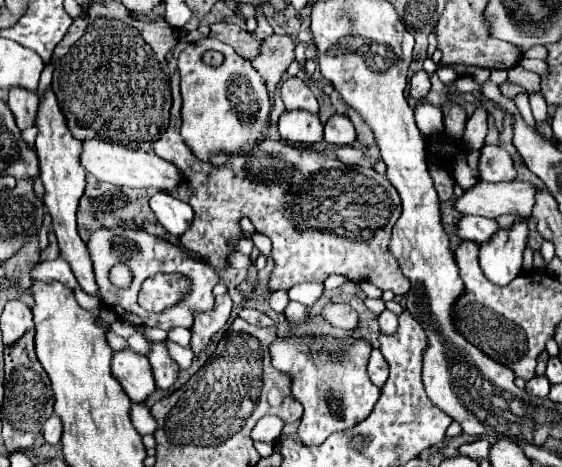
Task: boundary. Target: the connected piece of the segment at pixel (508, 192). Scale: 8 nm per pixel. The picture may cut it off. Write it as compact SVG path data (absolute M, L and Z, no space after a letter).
M479 181L471 191L465 191L463 197L457 199L455 207L465 215L499 217L499 215L509 213L517 219L527 221L531 219L535 195L537 195L537 187L533 183Z

